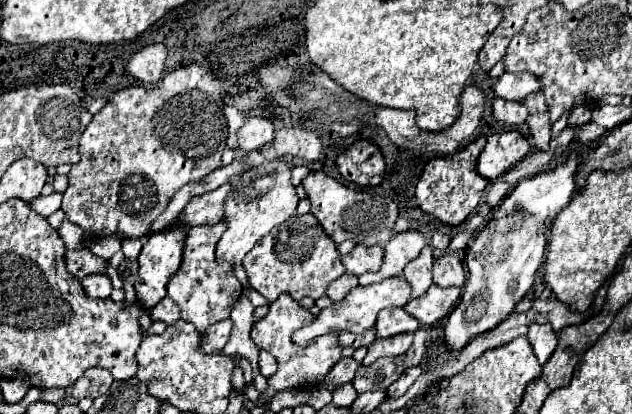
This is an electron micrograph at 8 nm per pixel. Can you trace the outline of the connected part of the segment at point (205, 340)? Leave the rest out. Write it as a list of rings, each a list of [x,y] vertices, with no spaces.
[[[222,320],[218,324],[212,324],[212,328],[208,328],[200,336],[200,350],[204,354],[220,352],[230,338],[230,328],[232,328],[232,320]]]

